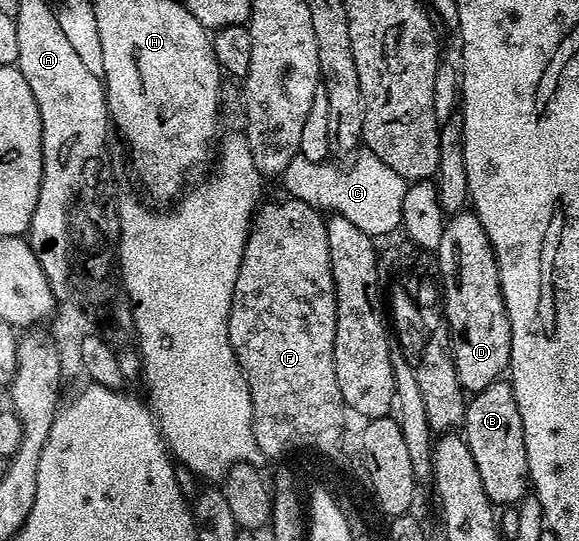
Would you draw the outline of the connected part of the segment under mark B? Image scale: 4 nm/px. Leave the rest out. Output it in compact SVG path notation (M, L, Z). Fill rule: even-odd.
M497 381L485 389L474 392L468 402L467 412L463 418L461 434L469 445L469 453L473 453L473 461L477 465L477 473L481 473L481 485L485 485L485 497L496 508L502 509L510 505L517 505L528 494L529 461L525 451L525 425L521 423L521 409L517 407L517 397L513 393L510 382Z

